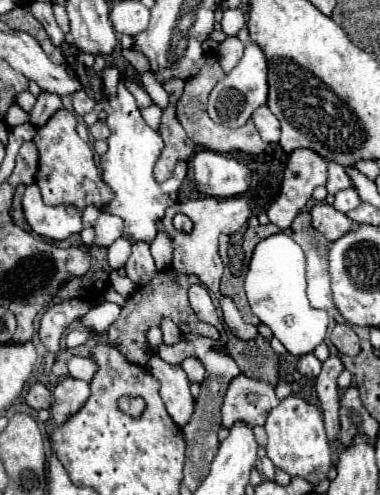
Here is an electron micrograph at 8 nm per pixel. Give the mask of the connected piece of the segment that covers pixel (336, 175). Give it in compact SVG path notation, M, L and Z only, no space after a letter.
M328 161L328 181L326 181L328 193L334 195L334 193L338 193L342 189L348 189L348 187L352 187L352 183L350 183L350 177L346 175L344 167L338 165L338 163Z

